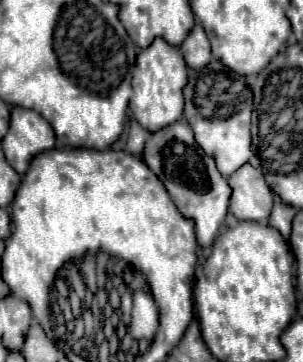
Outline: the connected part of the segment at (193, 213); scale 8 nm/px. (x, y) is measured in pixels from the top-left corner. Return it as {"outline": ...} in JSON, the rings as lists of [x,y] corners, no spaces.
{"outline":[[[174,122],[172,126],[154,132],[146,142],[142,158],[148,168],[162,180],[178,210],[186,218],[194,220],[198,244],[210,246],[226,218],[230,200],[230,186],[226,178],[218,172],[214,160],[204,154],[204,150],[196,144],[192,132],[188,128],[182,128],[180,122]]]}

